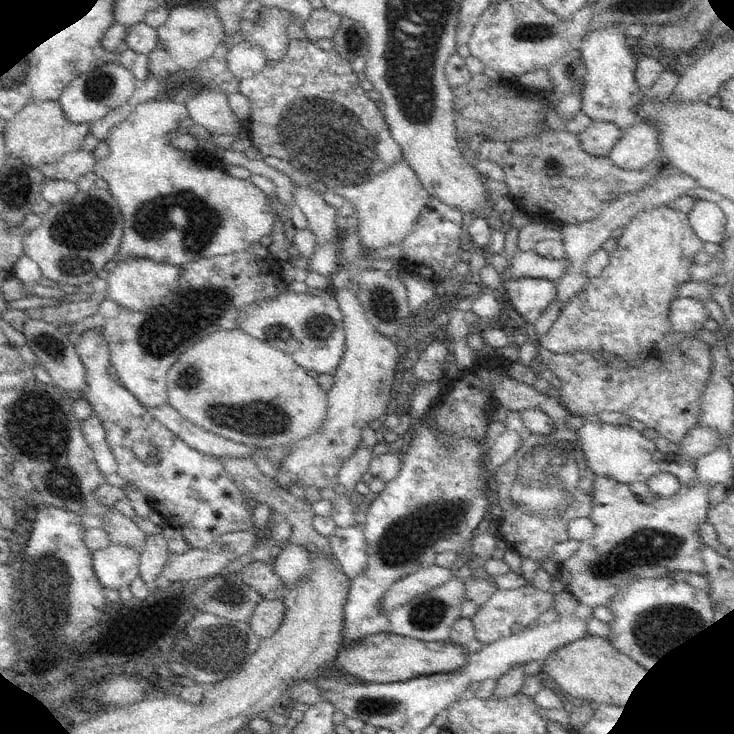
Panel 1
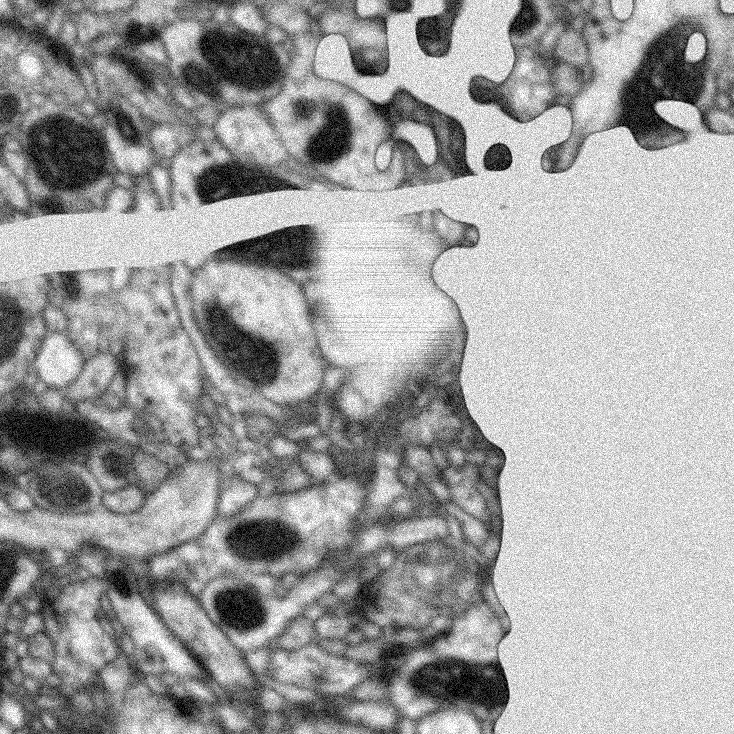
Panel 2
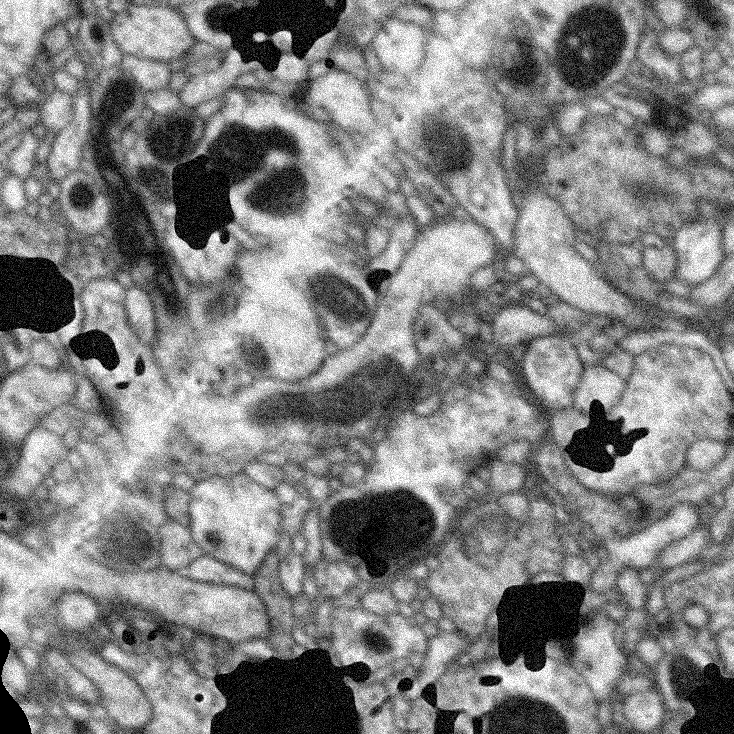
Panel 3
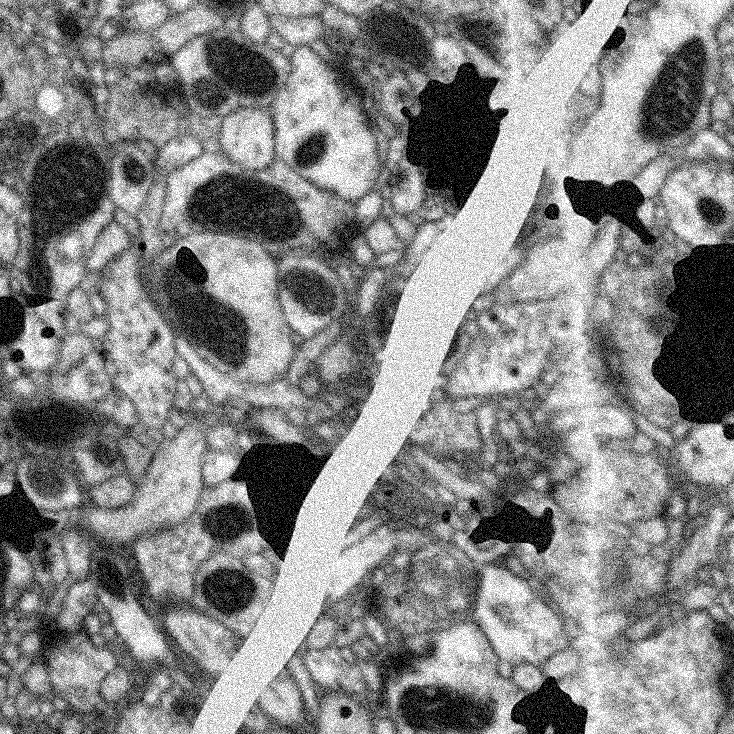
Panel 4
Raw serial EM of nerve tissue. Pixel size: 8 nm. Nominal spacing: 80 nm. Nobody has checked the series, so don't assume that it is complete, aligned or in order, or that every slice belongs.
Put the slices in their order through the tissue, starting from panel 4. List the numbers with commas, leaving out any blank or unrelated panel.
4, 2, 1, 3

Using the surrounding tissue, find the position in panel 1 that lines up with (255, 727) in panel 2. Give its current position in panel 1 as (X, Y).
(516, 684)

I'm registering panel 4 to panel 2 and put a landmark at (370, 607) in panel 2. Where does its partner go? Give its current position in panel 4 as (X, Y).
(378, 615)

